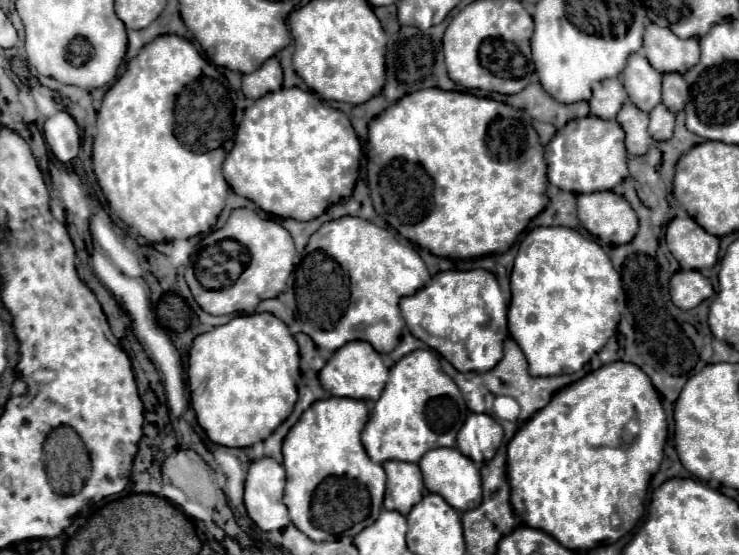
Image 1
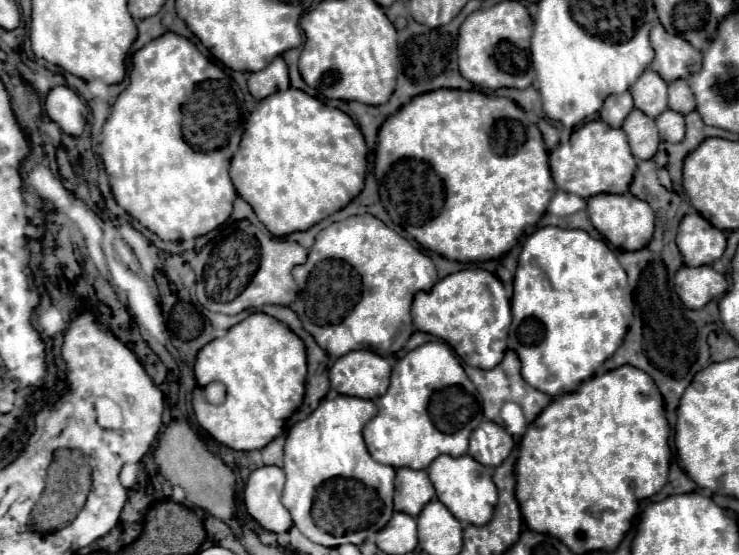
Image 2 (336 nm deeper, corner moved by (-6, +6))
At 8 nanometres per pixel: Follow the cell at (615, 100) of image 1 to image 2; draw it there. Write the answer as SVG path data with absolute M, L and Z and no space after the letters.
M625 91L625 93L619 93L619 95L607 97L599 115L605 123L609 123L613 127L621 127L623 119L629 115L631 109L633 109L633 97L631 97L629 91Z

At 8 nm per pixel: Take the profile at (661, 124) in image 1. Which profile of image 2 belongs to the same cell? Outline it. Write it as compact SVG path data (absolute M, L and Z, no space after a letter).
M667 109L655 121L657 121L657 129L659 129L663 141L679 143L685 137L685 119L681 113Z

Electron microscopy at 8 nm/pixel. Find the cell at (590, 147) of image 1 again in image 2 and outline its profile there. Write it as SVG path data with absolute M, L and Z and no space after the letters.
M601 119L589 121L575 129L571 141L560 144L549 155L549 166L559 189L585 199L597 193L625 193L637 167L623 129L613 129Z

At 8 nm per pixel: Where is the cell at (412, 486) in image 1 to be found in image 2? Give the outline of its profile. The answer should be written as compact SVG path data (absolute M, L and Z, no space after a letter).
M409 467L397 469L395 479L395 511L417 517L419 511L435 497L435 489L427 477L427 471L415 471Z

